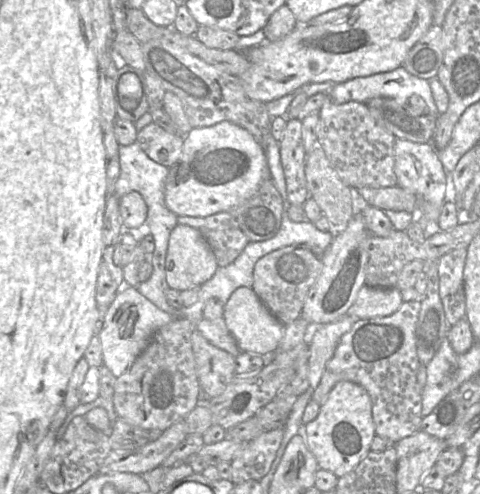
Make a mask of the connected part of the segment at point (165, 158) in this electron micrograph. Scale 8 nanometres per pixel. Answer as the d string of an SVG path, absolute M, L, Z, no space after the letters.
M156 123L138 131L135 143L155 162L173 166L180 158L185 135L172 134Z

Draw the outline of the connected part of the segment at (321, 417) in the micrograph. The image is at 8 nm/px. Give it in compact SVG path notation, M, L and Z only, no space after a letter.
M340 381L319 407L317 417L305 425L304 440L318 467L340 478L351 472L370 452L372 439L376 435L371 400L361 386Z

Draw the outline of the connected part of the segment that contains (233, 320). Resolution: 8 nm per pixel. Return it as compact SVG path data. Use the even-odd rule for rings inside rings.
M240 287L231 294L224 304L223 319L241 351L269 357L283 337L283 325L268 311L252 288Z

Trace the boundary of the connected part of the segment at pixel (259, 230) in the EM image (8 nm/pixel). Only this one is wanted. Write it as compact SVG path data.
M271 178L263 181L258 192L240 206L206 217L178 216L178 224L193 227L201 232L211 247L219 267L236 260L247 244L274 237L282 221L282 197Z

